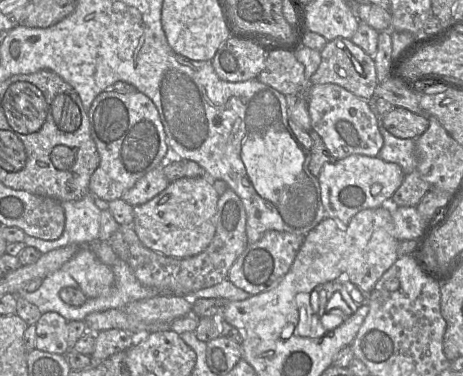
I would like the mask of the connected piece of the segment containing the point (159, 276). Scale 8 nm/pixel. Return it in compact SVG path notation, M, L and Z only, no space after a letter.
M228 187L218 198L215 235L207 248L197 255L186 258L176 258L155 252L147 248L139 240L132 225L119 225L119 228L111 236L108 243L114 253L130 266L136 279L143 286L158 291L160 295L185 296L194 291L216 285L224 279L228 279L227 277L230 268L248 245L246 222L247 214L240 197Z

